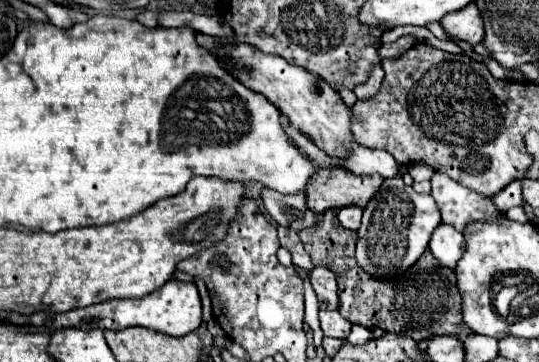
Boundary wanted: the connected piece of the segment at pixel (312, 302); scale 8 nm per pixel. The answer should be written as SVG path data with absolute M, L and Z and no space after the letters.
M304 279L304 322L310 325L313 332L314 345L321 345L324 334L320 328L319 318L319 303L317 296L312 289L310 279Z

